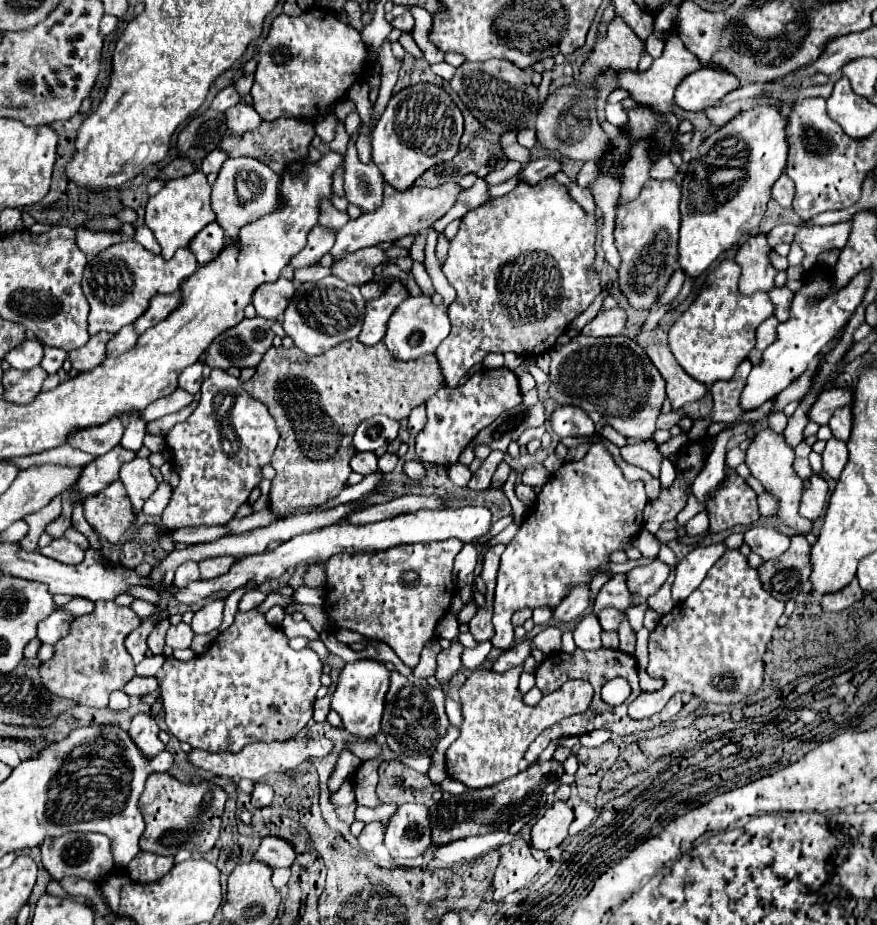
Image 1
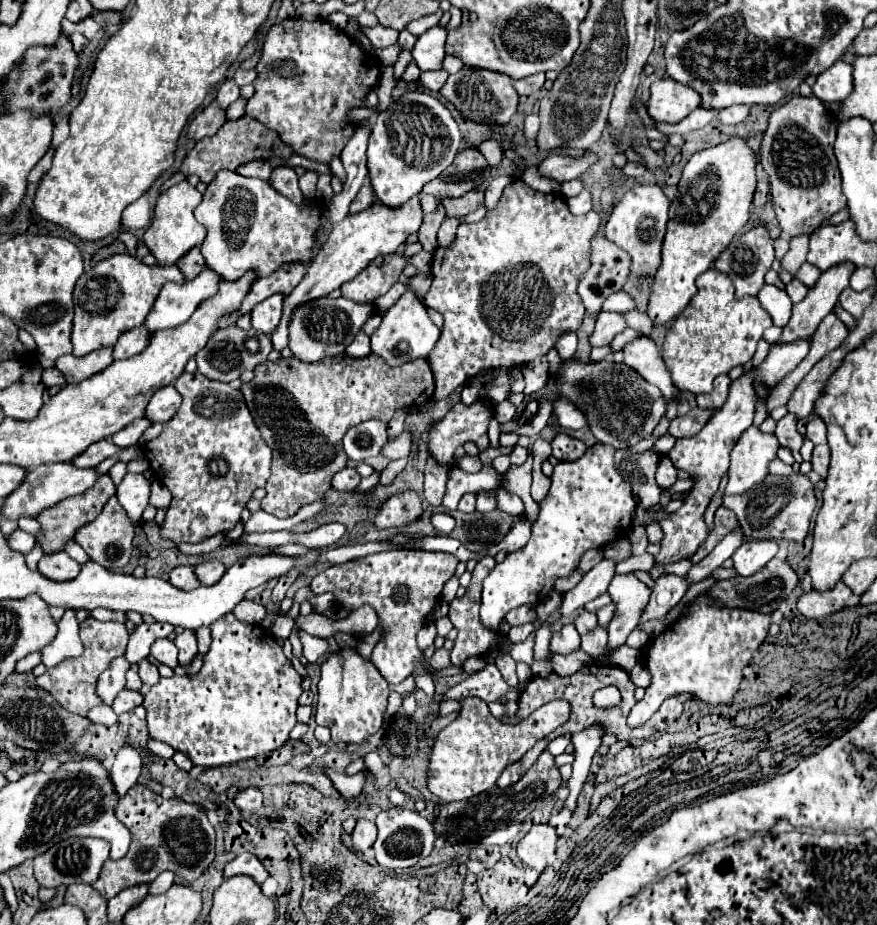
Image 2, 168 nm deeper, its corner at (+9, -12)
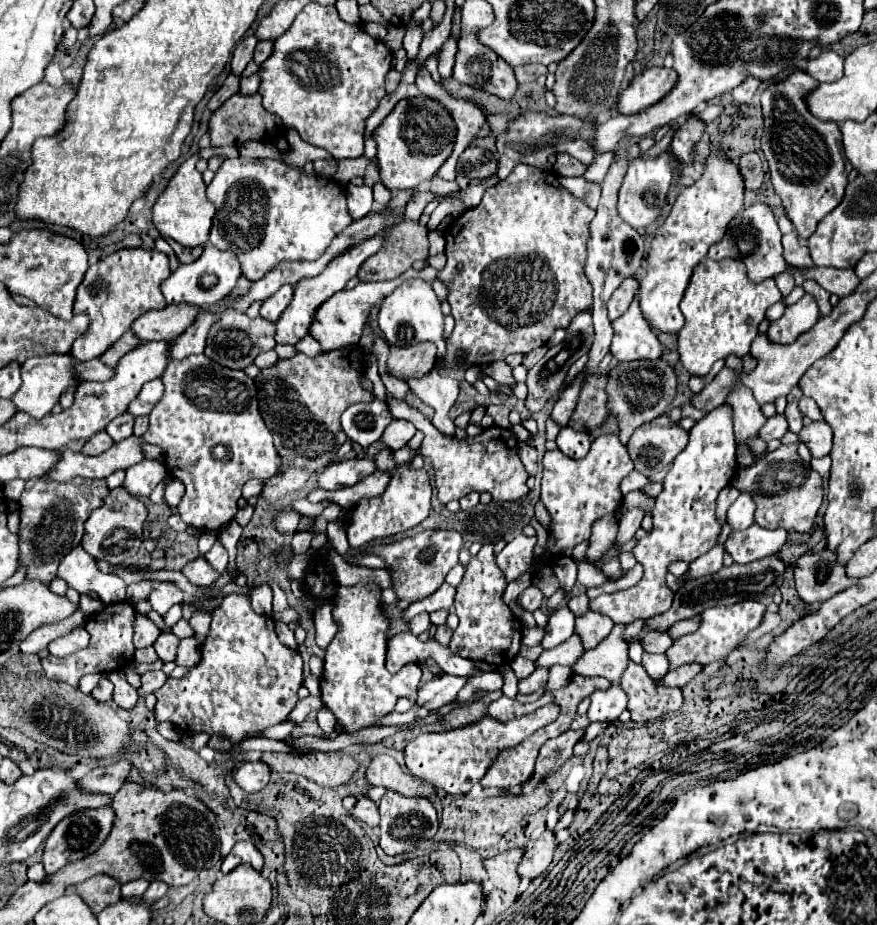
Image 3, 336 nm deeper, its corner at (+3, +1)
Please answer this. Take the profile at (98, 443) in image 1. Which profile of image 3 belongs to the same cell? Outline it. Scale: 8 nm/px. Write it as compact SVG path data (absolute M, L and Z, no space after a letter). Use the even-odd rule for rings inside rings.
M98 432L96 436L92 436L92 438L84 444L82 454L86 454L86 456L96 456L96 454L106 452L112 444L114 444L114 440L112 440L106 432Z

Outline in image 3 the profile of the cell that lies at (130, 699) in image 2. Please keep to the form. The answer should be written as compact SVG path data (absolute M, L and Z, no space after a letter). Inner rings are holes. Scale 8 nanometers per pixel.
M110 672L110 680L114 682L114 696L112 700L120 706L120 708L132 708L138 700L138 690L134 686L130 686L124 678L124 672Z

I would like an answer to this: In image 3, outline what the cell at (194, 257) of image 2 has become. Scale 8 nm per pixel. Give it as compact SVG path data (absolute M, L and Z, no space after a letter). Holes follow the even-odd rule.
M168 240L168 244L172 246L174 254L178 256L178 260L182 264L190 264L190 262L194 262L202 254L202 246L198 246L198 248L182 248L176 240Z

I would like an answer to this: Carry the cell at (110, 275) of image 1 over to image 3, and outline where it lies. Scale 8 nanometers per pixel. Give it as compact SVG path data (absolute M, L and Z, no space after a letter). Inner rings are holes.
M124 248L92 264L78 286L74 314L90 316L90 328L78 336L72 344L72 356L76 360L98 358L114 340L118 340L130 324L148 310L164 308L166 300L160 292L162 280L170 276L170 258L158 250Z

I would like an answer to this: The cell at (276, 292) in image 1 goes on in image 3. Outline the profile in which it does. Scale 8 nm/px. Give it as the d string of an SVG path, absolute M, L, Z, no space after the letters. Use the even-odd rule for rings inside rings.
M284 284L274 296L270 296L262 302L260 316L270 322L276 322L280 318L280 314L286 310L286 306L290 304L290 300L292 300L292 286Z

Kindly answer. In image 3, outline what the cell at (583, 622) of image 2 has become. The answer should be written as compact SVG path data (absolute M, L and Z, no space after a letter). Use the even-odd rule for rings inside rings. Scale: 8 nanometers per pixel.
M578 594L578 596L572 596L572 598L568 600L568 608L570 608L576 616L582 616L582 614L588 612L588 602L590 602L590 598L588 598L586 594Z

